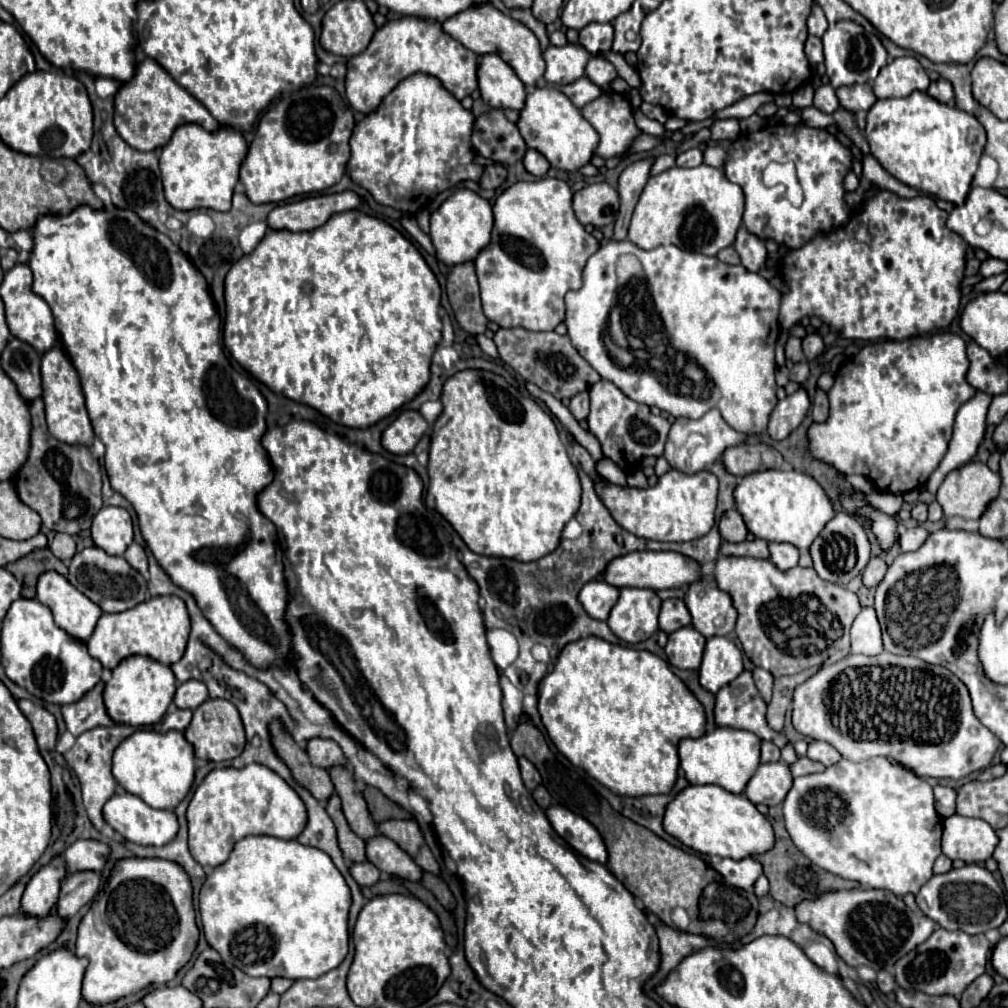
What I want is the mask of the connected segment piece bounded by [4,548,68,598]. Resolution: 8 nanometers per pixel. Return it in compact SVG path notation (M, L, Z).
M36 548L28 556L16 560L12 564L6 564L4 568L10 570L14 574L14 578L18 578L18 582L22 584L22 596L24 598L36 596L36 580L42 572L56 570L62 576L68 574L66 564L62 560L58 560L48 548Z

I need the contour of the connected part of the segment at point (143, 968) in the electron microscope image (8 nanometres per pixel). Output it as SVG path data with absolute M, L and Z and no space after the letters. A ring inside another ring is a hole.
M122 858L114 864L102 892L78 926L76 956L88 960L82 996L90 1004L110 1004L148 984L166 984L190 960L198 944L198 928L192 910L192 886L188 874L172 860L162 858Z

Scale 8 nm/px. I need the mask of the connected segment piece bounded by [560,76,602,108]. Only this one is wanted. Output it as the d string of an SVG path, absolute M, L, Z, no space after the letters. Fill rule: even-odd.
M582 76L572 84L560 86L560 92L566 94L576 108L584 108L588 102L596 100L602 94L602 88L596 86L594 82L590 82L586 76Z

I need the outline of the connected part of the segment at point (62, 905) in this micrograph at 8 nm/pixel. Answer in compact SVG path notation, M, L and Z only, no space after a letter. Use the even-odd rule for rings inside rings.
M78 872L68 876L62 882L54 914L62 922L68 922L86 902L92 900L92 896L98 892L98 886L100 886L100 872Z

